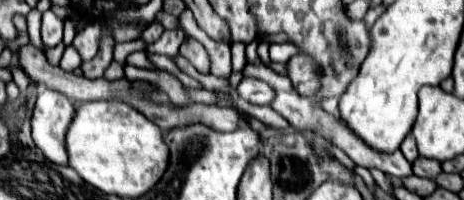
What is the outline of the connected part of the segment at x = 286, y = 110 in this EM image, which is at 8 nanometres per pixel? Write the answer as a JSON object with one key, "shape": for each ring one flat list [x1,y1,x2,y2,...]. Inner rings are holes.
{"shape":[[247,65,247,67,245,67,245,75,263,79,263,81,267,81,269,85,273,85,277,97,275,97,275,101,271,103,271,107,273,107,277,113,281,113,281,115,291,123,291,127,295,127,297,131,309,129,309,131,315,131,317,135,327,137,333,145,337,145,339,149,343,149,343,151,345,151,357,165,361,165,361,167,367,167,367,169,375,167,375,169,381,169,381,171,385,171,385,173,391,173,391,175,395,175,395,177,399,177,399,179,405,177,405,175,411,175,411,163,405,161,405,157,403,157,401,151,393,151,393,153,389,155,389,153,379,153,379,151,371,149,367,143,363,143,363,141,345,125,345,121,343,121,341,117,335,117,335,115,323,111,321,107,317,107,315,103,311,103,311,99,299,95,289,77,275,75,275,73,271,73,269,69,261,69,261,67,257,67,257,65]]}

